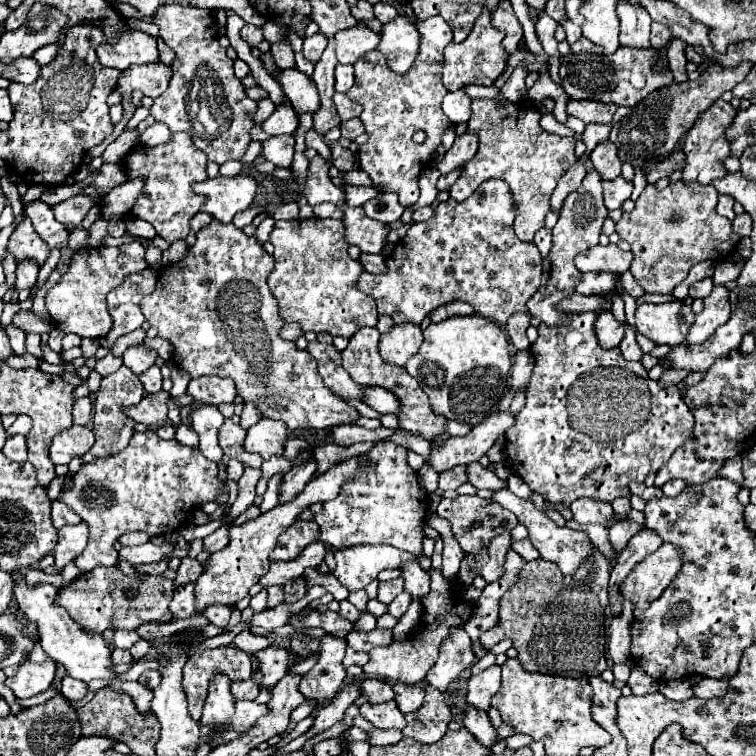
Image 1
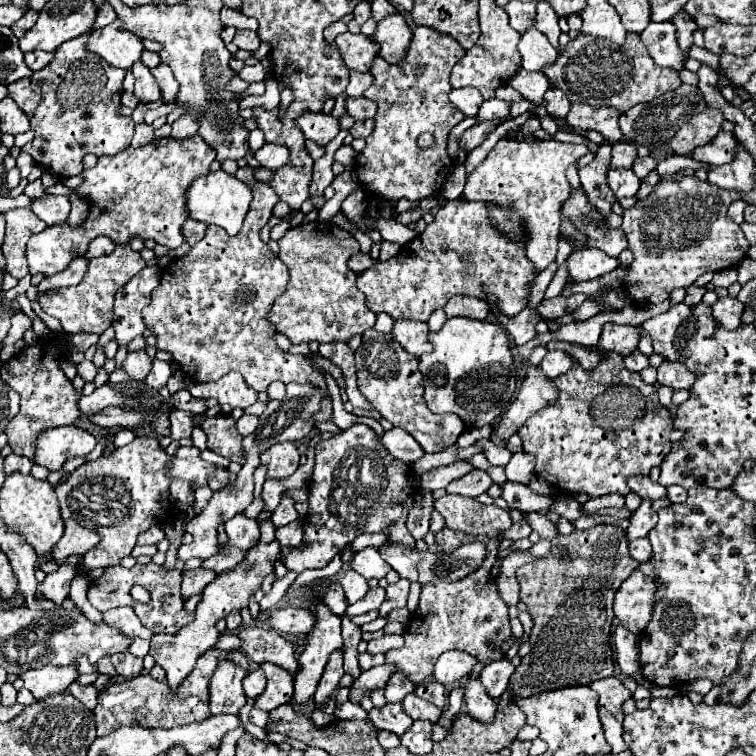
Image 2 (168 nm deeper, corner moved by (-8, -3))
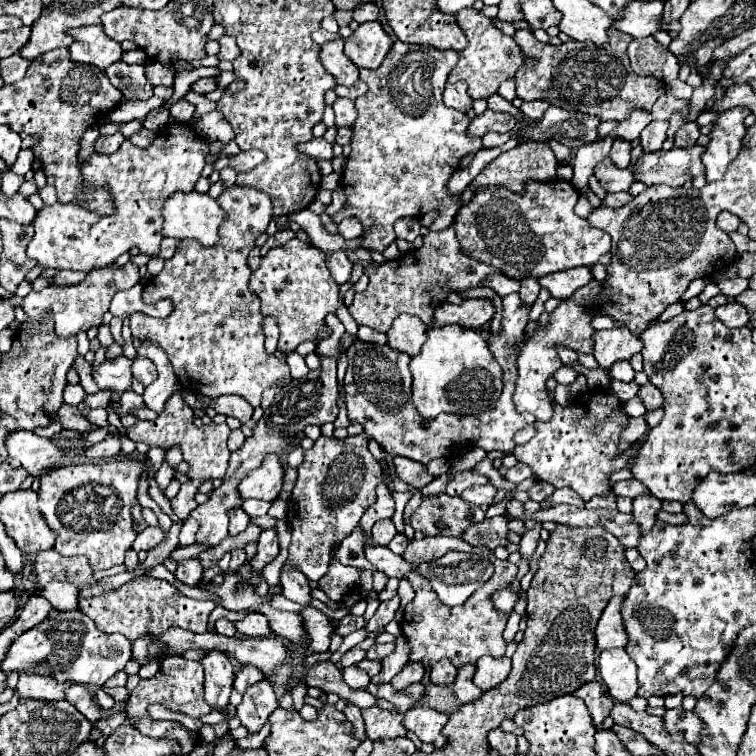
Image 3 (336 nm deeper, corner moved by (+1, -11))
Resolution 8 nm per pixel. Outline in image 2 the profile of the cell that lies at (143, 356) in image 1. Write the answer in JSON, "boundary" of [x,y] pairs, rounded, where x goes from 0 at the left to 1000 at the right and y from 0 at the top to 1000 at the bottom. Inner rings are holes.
{"boundary":[[[188,462],[188,464],[175,464],[175,467],[169,467],[169,472],[164,475],[164,480],[161,480],[161,488],[172,496],[172,499],[177,499],[177,501],[183,501],[183,504],[188,504],[188,501],[193,501],[193,496],[198,493],[198,485],[201,485],[201,475],[196,472],[196,467]]]}

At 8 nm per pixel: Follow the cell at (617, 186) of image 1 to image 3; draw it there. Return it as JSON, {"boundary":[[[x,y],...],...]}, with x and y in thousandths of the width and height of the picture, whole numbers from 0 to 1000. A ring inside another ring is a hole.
{"boundary":[[[800,208],[792,218],[790,218],[790,226],[787,226],[787,234],[790,239],[795,242],[795,247],[803,253],[803,255],[816,255],[816,253],[829,253],[837,242],[837,231],[832,224],[819,224],[813,221],[813,216]]]}

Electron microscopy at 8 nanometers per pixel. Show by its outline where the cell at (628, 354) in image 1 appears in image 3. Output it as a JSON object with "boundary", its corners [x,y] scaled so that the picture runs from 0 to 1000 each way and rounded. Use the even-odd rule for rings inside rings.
{"boundary":[[[816,478],[803,493],[811,504],[837,504],[837,499],[840,499],[840,491],[832,483],[832,478]]]}

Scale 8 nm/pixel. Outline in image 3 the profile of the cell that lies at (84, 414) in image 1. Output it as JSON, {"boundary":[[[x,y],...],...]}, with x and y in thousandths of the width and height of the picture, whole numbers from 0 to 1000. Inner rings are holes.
{"boundary":[[[128,517],[123,522],[115,522],[110,530],[115,538],[126,541],[126,538],[142,538],[147,533],[147,517]]]}

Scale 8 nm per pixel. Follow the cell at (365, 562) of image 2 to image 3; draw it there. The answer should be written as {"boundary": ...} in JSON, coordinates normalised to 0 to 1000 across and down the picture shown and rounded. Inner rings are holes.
{"boundary":[[[438,742],[435,745],[435,755],[433,761],[427,763],[427,774],[422,769],[422,776],[430,782],[430,787],[438,792],[438,795],[451,795],[454,787],[459,787],[462,782],[467,782],[475,769],[475,753],[470,750],[459,750],[448,742]]]}

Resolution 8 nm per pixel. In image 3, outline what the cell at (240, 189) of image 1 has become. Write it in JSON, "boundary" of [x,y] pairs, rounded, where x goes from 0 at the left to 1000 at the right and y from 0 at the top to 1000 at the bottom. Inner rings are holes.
{"boundary":[[[229,255],[224,263],[218,263],[218,271],[213,276],[216,287],[216,300],[213,311],[216,313],[229,313],[229,316],[258,316],[271,327],[282,327],[290,319],[287,303],[298,290],[298,279],[287,271],[284,263],[279,263],[274,255]]]}

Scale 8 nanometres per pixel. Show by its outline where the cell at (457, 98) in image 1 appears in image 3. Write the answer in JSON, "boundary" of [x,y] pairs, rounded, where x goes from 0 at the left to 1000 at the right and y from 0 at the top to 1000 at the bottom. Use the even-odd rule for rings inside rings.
{"boundary":[[[604,107],[604,110],[591,110],[591,115],[589,115],[589,123],[586,123],[586,136],[591,139],[591,142],[599,142],[599,144],[604,144],[604,147],[618,147],[618,144],[623,144],[623,136],[626,136],[626,131],[623,131],[623,126],[618,123],[618,115],[615,115],[615,110],[610,110],[610,107]]]}

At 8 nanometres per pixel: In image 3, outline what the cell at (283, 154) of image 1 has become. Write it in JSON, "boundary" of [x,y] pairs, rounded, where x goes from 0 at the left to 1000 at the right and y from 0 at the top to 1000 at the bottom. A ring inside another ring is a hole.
{"boundary":[[[329,197],[329,200],[319,200],[316,205],[306,208],[300,221],[311,224],[313,229],[324,229],[324,226],[340,221],[345,213],[351,213],[351,205],[343,197]]]}

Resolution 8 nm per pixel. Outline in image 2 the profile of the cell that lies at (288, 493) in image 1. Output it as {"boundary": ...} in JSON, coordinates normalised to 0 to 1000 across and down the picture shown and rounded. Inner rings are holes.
{"boundary":[[[381,655],[373,657],[370,668],[365,671],[365,676],[360,679],[360,689],[365,697],[373,697],[373,694],[381,694],[384,689],[392,689],[394,687],[394,676],[392,676],[392,663]]]}

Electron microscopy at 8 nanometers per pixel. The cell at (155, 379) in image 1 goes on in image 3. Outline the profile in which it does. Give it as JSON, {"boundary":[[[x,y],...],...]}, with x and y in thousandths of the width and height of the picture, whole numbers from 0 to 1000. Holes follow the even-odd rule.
{"boundary":[[[184,470],[176,475],[173,491],[176,491],[176,499],[184,501],[192,512],[208,501],[208,488],[205,488],[202,478],[192,475],[192,472],[184,472]]]}

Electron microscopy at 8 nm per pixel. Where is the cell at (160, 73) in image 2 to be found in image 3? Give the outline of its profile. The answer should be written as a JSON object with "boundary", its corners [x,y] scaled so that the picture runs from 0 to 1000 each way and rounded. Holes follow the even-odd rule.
{"boundary":[[[197,81],[192,86],[192,91],[194,91],[194,104],[202,112],[221,112],[221,115],[226,115],[229,107],[231,107],[231,89],[218,89],[216,83]]]}

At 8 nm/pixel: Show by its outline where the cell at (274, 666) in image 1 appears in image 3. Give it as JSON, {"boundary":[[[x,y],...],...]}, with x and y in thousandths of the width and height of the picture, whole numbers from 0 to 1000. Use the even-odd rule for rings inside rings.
{"boundary":[[[343,901],[340,906],[324,914],[321,927],[313,935],[313,948],[329,972],[343,970],[343,964],[353,956],[356,946],[369,935],[364,914],[356,901]]]}

